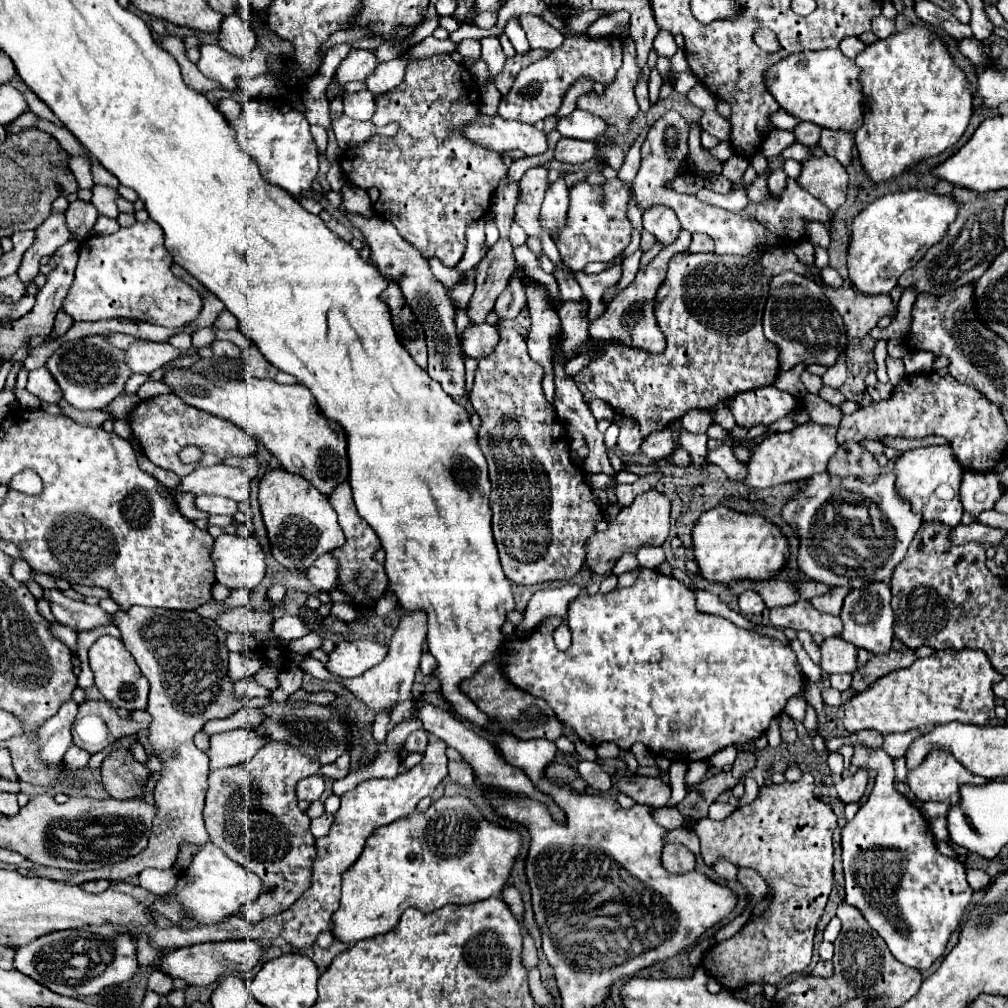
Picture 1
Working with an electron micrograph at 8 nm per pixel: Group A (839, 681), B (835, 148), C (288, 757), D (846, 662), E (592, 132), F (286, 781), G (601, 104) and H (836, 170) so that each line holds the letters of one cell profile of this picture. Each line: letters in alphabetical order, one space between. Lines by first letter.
A
B
C F
D
E
G
H

